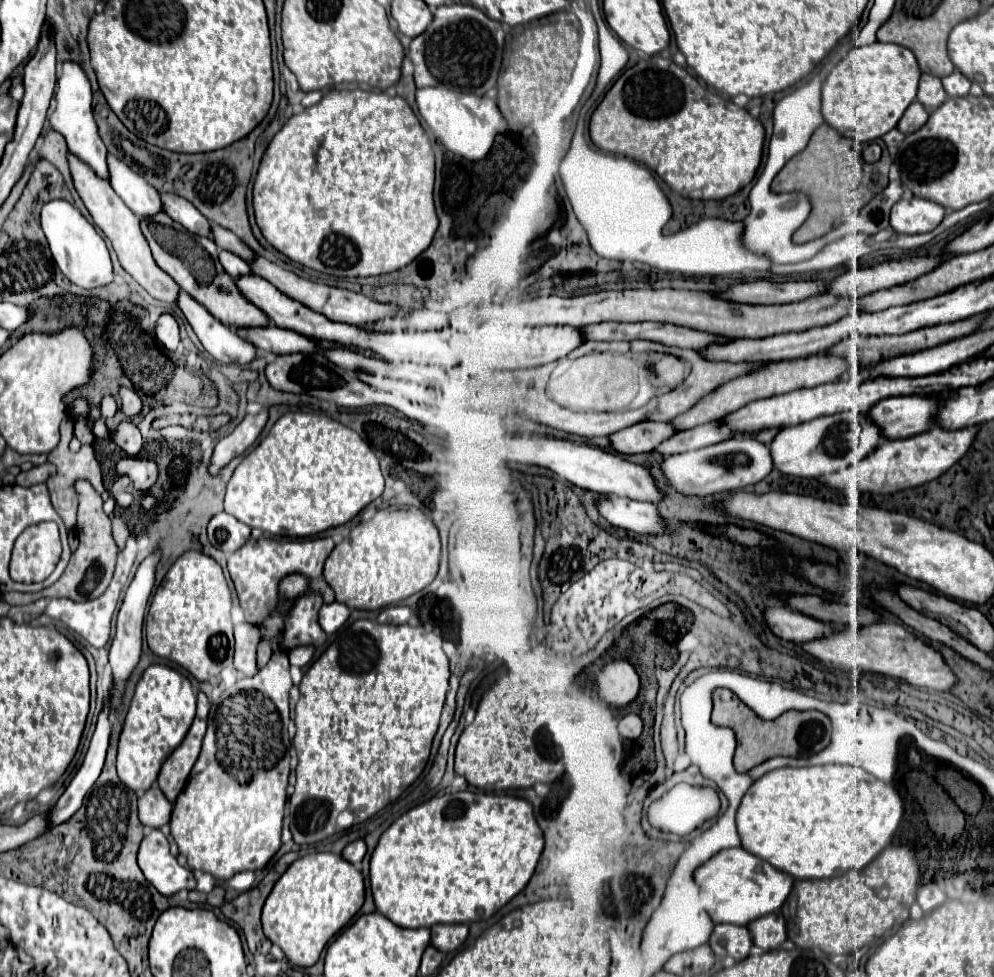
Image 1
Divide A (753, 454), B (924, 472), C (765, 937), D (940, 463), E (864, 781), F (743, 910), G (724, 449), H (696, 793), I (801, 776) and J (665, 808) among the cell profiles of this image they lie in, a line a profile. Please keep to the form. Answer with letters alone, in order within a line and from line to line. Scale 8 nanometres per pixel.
A G
B D
C
E I
F
H J

